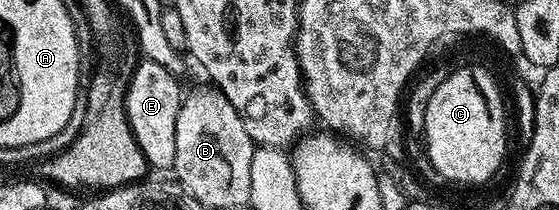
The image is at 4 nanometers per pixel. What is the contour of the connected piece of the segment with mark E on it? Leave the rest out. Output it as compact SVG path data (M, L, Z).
M143 58L138 67L134 70L134 75L130 79L130 88L126 90L126 116L130 122L132 133L144 153L147 164L151 168L166 167L173 168L176 157L176 117L180 113L180 105L184 98L184 90L180 84L179 76L173 75L164 66L158 65L155 61Z

